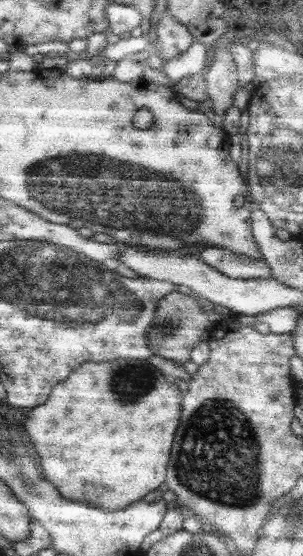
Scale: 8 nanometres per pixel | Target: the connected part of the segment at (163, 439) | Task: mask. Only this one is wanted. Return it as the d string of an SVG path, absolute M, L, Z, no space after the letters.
M146 360L86 362L75 369L69 379L52 388L45 405L31 408L24 433L33 443L45 479L59 489L63 499L117 511L141 500L165 481L169 451L181 417L179 399L181 391L177 383L165 380Z

